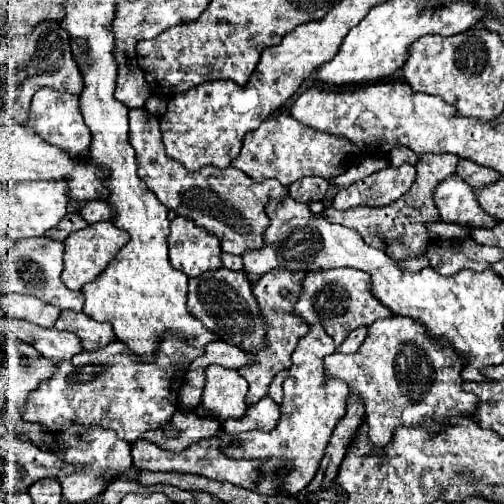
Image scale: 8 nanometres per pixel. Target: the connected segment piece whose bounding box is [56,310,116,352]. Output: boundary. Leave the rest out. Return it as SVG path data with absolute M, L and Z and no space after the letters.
M64 310L56 322L56 328L66 330L66 332L74 332L82 340L82 348L88 352L104 348L110 342L116 342L116 334L112 330L112 324L96 322L82 312L76 314L76 312Z

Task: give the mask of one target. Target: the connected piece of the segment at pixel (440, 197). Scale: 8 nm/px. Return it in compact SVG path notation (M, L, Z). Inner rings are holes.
M448 176L436 186L434 202L440 210L442 222L458 222L476 228L492 228L498 224L480 208L472 186L458 176Z

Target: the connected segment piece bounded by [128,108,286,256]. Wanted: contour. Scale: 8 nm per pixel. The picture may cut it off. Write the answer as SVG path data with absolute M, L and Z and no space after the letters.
M144 108L130 110L128 142L136 150L136 158L140 162L138 174L148 184L148 190L152 190L166 208L176 210L178 216L192 218L198 226L204 226L208 232L218 236L222 244L222 252L242 256L248 250L260 250L260 246L264 246L264 230L268 228L270 222L264 208L270 196L286 194L280 182L276 180L254 182L244 172L232 166L228 168L204 166L198 172L188 174L188 170L180 166L180 162L166 156L164 146L160 144L158 118L146 112Z

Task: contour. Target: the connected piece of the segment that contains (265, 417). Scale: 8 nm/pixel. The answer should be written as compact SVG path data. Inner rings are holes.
M264 396L256 406L250 406L244 414L244 418L236 418L236 420L228 420L226 424L222 424L222 430L226 434L240 434L240 432L250 432L250 430L274 430L276 422L280 418L280 410L278 404L272 402L272 398Z

